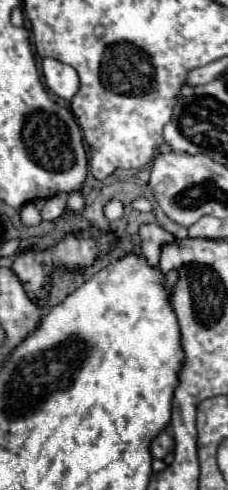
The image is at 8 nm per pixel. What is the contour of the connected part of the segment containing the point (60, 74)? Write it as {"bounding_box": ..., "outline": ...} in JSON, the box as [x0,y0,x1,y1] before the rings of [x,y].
{"bounding_box":[42,58,80,100],"outline":[[[44,58],[42,72],[44,72],[48,88],[56,96],[60,96],[64,100],[74,98],[74,94],[80,88],[80,78],[78,78],[78,74],[76,74],[76,70],[72,66],[62,64],[62,62],[54,60],[54,58]]]}

